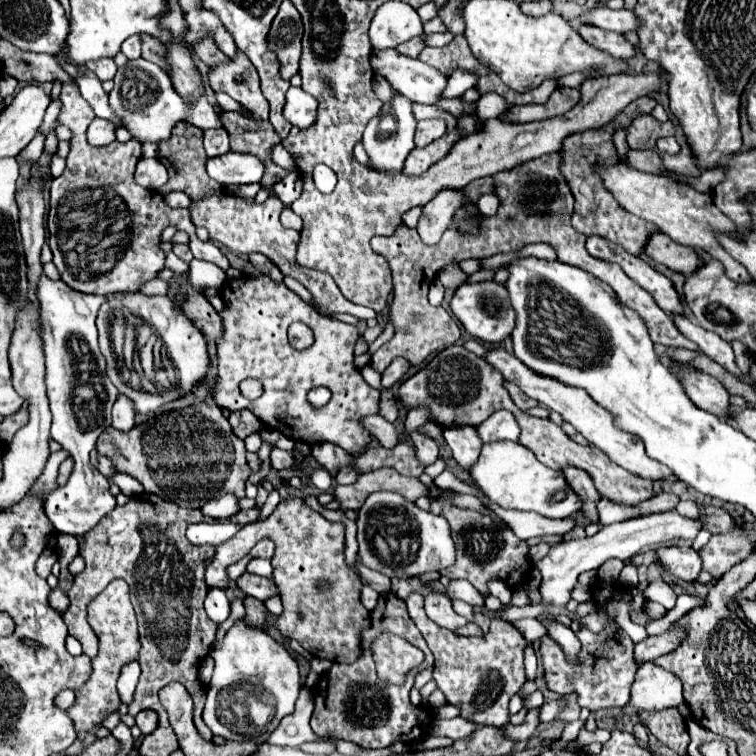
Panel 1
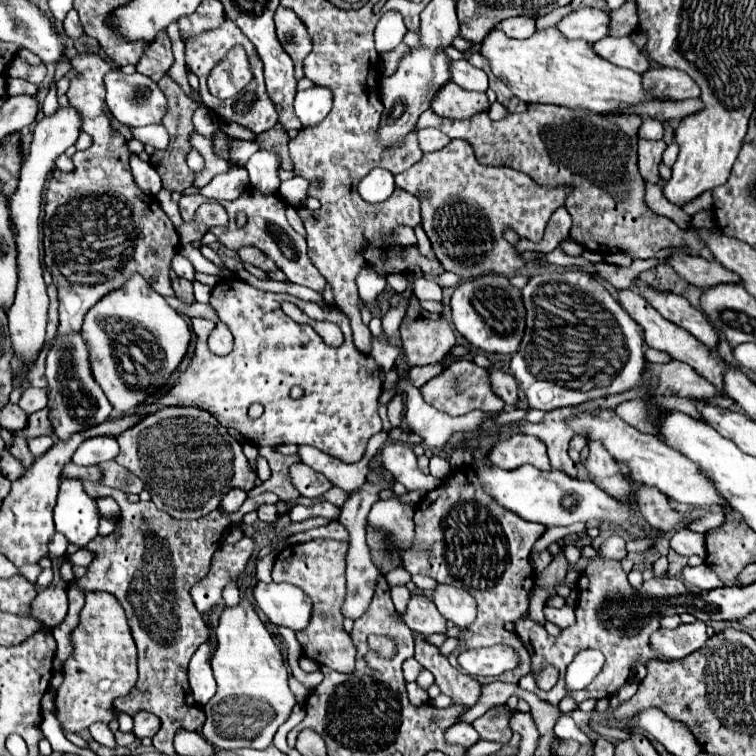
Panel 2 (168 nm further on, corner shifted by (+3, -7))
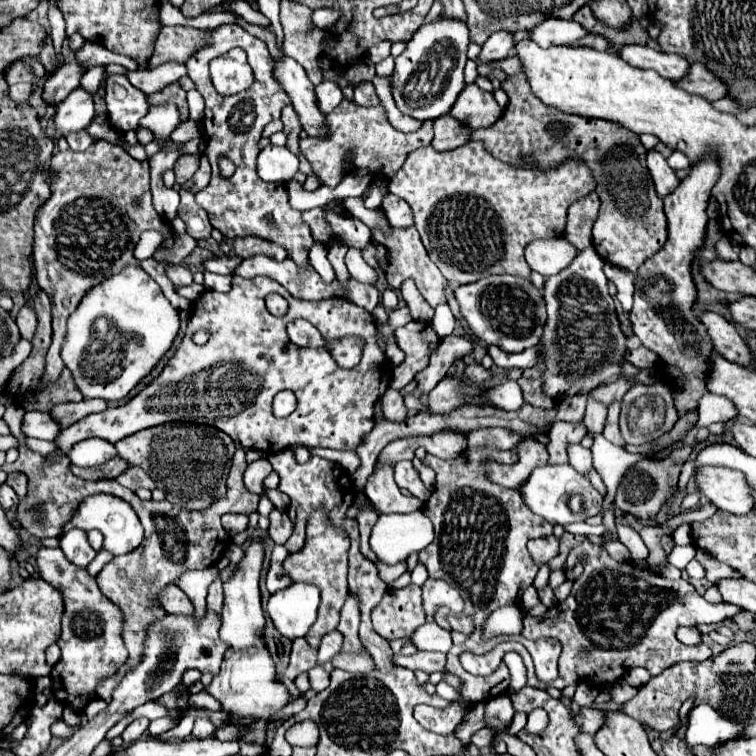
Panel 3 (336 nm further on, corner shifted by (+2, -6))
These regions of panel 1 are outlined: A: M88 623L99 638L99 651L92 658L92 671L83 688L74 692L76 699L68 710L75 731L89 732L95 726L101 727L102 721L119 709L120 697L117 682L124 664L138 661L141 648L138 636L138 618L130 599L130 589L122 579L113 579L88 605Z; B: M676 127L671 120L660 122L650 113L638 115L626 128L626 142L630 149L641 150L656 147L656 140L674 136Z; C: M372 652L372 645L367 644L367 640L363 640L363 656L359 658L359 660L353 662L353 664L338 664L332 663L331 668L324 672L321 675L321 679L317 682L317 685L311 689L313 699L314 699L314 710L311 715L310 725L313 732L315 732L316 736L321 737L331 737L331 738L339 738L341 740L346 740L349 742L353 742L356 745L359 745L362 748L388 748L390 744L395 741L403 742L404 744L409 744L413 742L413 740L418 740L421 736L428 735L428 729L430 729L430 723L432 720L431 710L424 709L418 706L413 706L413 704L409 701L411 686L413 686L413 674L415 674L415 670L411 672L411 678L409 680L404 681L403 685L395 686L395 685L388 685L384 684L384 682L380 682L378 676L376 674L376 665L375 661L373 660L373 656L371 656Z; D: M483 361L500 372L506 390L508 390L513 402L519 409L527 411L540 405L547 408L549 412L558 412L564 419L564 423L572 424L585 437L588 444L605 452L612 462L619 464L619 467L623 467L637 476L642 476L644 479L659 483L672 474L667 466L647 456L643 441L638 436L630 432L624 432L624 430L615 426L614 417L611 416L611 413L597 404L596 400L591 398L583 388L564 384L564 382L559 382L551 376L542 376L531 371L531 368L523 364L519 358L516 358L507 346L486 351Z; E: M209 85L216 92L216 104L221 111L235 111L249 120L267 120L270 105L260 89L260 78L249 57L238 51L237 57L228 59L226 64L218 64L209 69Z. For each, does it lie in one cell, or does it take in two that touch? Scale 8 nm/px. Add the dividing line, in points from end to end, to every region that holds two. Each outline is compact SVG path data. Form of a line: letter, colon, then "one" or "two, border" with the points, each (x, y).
A: one
B: one
C: one
D: two, border (504, 381), (507, 380), (514, 383), (538, 404)
E: two, border (216, 93), (218, 91), (226, 92), (255, 119)

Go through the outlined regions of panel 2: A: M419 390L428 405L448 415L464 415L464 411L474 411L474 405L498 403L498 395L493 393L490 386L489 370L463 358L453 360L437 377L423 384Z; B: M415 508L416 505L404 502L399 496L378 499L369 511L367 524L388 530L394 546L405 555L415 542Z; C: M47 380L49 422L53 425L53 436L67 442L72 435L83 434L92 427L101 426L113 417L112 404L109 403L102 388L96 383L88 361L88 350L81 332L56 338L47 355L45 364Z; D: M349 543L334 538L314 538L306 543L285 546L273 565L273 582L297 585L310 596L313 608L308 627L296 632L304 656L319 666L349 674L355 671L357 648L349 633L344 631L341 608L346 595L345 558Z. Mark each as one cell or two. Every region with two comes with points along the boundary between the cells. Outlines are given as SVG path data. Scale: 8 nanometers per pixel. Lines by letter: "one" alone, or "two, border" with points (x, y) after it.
A: one
B: one
C: one
D: one

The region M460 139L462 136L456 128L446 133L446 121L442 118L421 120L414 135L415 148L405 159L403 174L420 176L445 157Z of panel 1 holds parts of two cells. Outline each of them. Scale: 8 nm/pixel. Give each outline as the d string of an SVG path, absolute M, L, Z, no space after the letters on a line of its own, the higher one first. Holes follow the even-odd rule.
M442 118L421 120L417 123L414 135L415 147L428 146L446 133L446 121Z
M455 128L448 134L445 133L442 138L434 140L428 146L422 148L415 147L407 156L407 159L405 159L403 174L407 174L407 176L420 176L430 166L445 157L460 139L462 139L462 136Z

